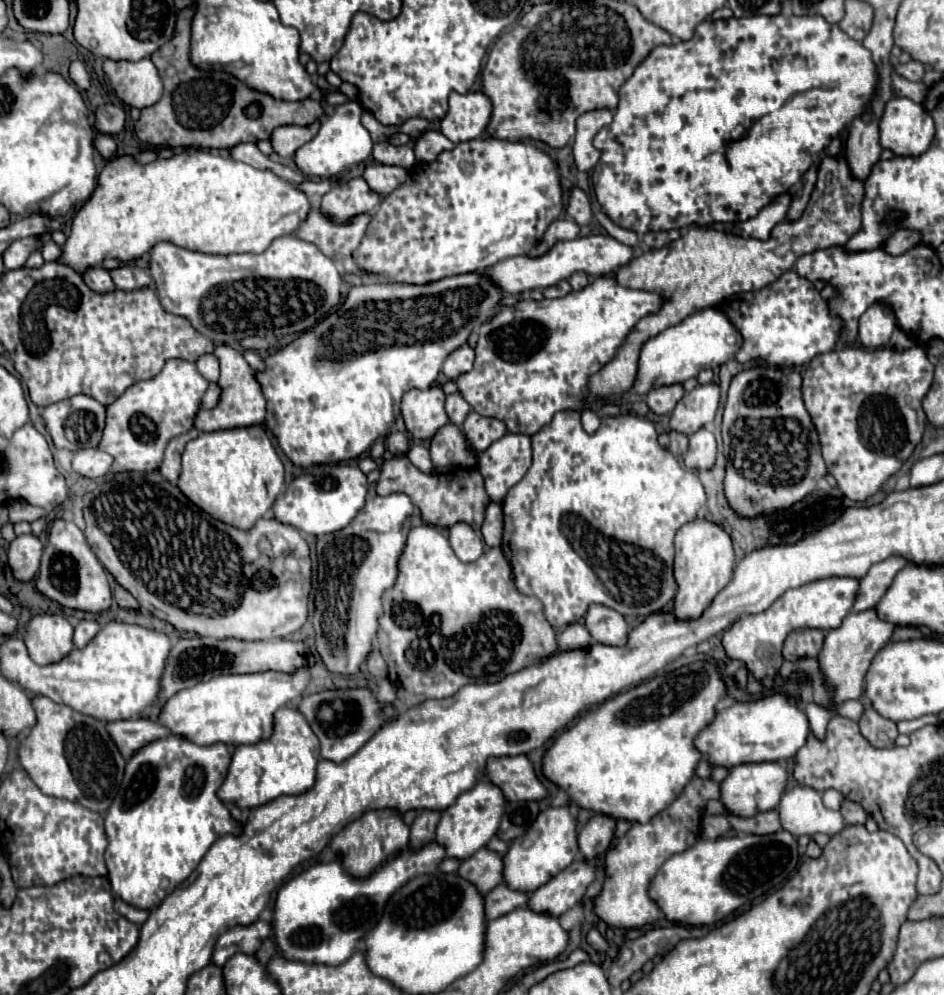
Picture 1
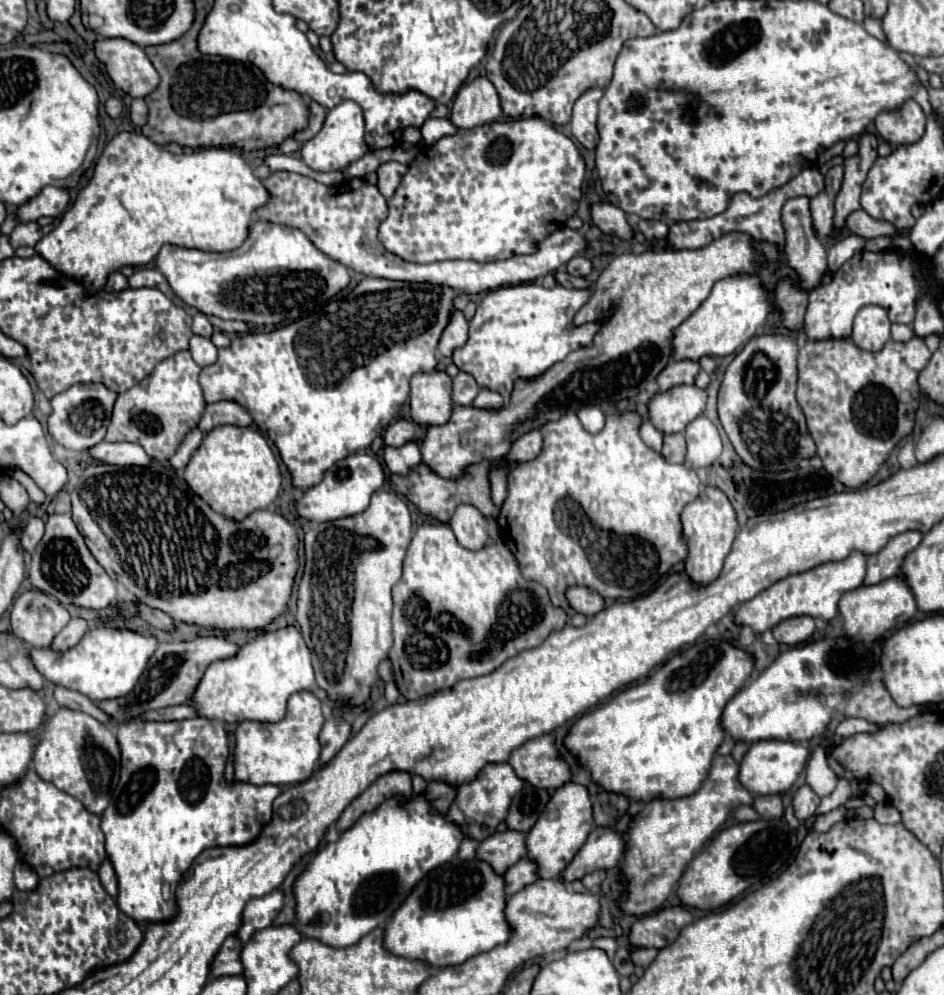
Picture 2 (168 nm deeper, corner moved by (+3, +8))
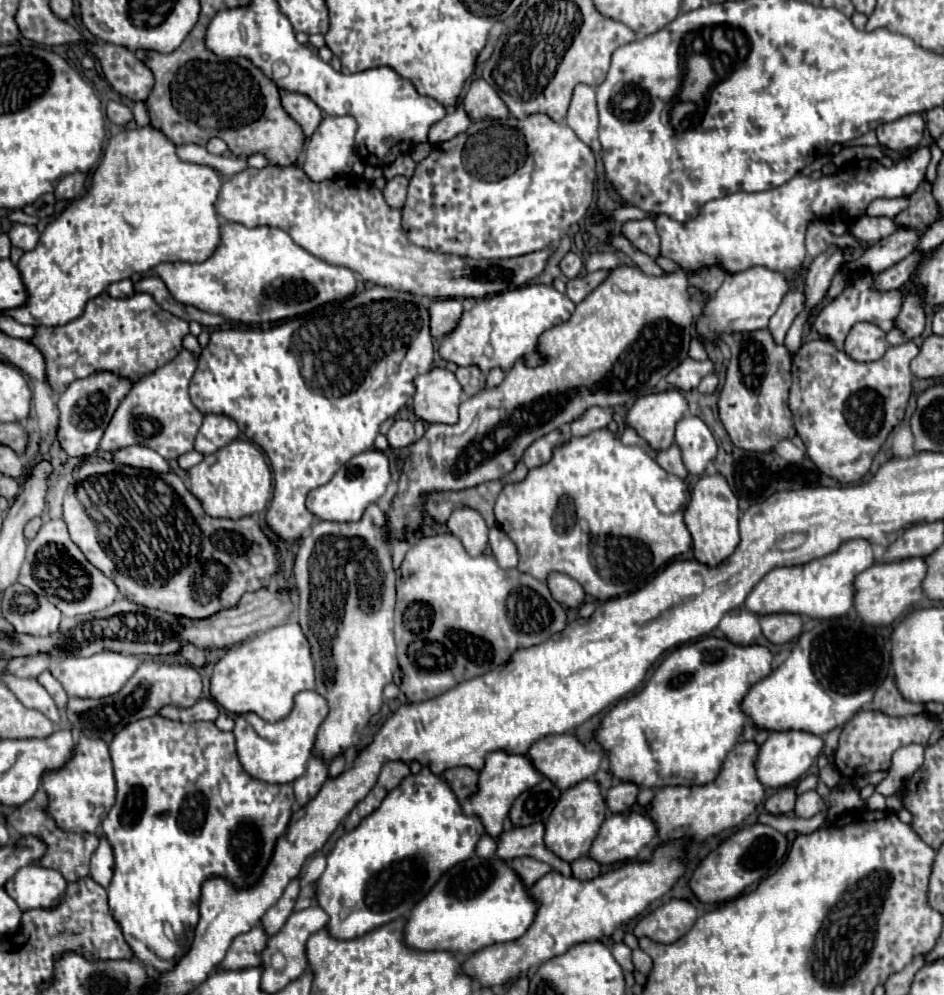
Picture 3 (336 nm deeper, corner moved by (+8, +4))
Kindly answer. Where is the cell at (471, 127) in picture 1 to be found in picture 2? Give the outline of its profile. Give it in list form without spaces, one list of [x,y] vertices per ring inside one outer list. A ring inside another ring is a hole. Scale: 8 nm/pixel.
[[[477,76],[465,84],[457,92],[449,118],[457,128],[473,128],[501,120],[503,110],[495,86],[485,76]]]

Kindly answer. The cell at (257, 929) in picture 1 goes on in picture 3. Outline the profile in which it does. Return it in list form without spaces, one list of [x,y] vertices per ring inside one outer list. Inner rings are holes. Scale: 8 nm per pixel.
[[[292,880],[288,886],[286,886],[286,890],[282,892],[282,896],[278,898],[278,902],[276,902],[276,906],[272,906],[266,914],[264,914],[264,918],[262,918],[262,926],[264,926],[264,932],[266,934],[276,934],[278,930],[280,930],[280,926],[284,926],[284,922],[286,922],[286,918],[290,916],[290,912],[292,912],[292,908],[294,908],[294,902],[296,902],[296,898],[298,898],[298,880]]]

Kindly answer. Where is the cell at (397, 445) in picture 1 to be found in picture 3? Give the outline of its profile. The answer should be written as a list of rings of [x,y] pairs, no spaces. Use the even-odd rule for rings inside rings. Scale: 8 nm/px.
[[[396,420],[390,426],[386,438],[388,438],[390,448],[394,448],[394,450],[408,448],[414,442],[414,426],[412,426],[412,422],[408,422],[408,420]]]

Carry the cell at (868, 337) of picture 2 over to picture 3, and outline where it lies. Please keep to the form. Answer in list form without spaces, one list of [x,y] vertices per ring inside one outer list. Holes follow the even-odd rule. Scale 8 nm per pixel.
[[[856,322],[846,336],[846,354],[858,362],[872,362],[884,356],[888,348],[886,332],[872,322]]]

